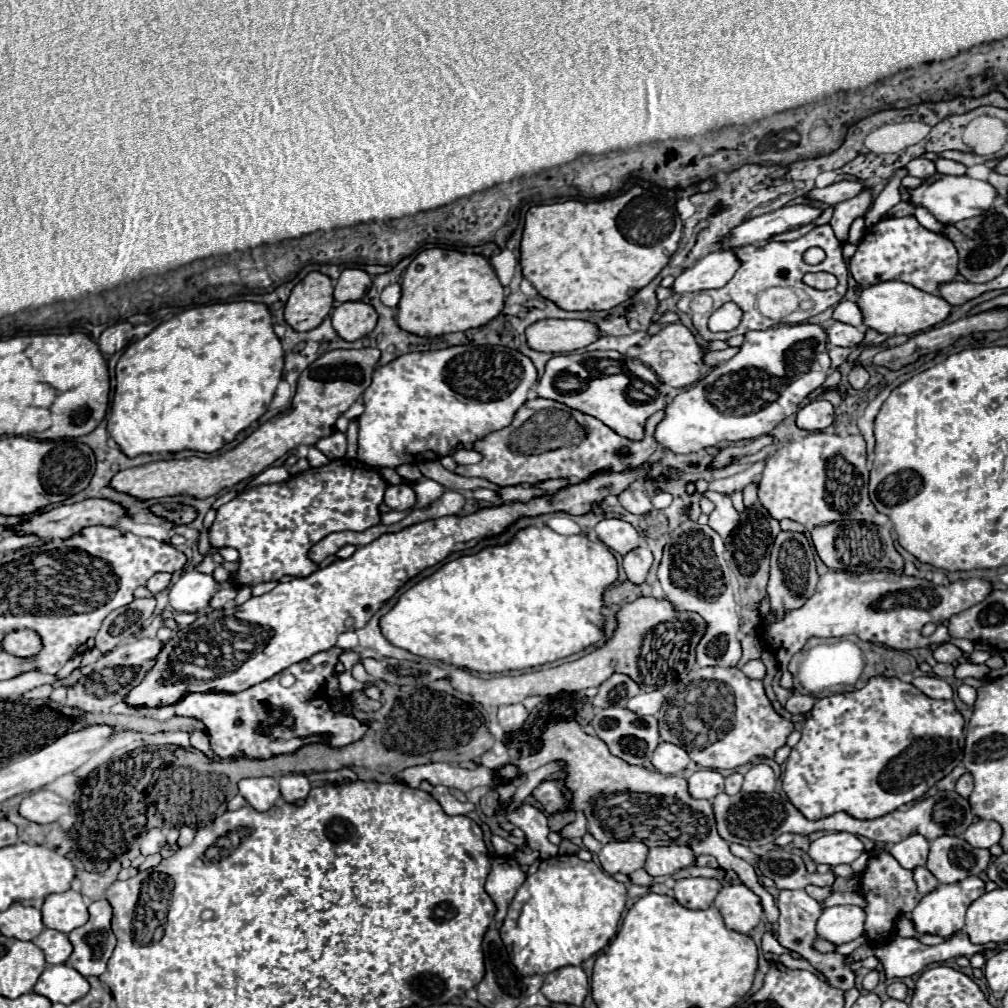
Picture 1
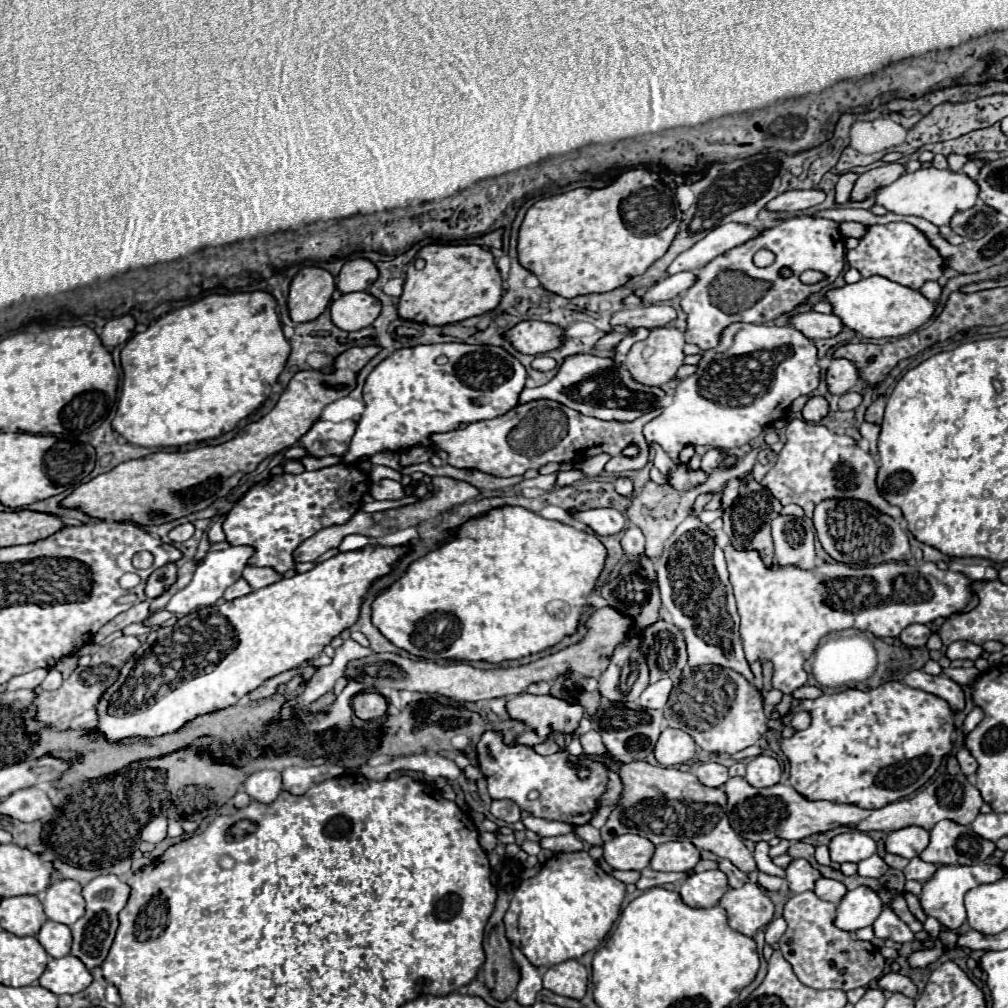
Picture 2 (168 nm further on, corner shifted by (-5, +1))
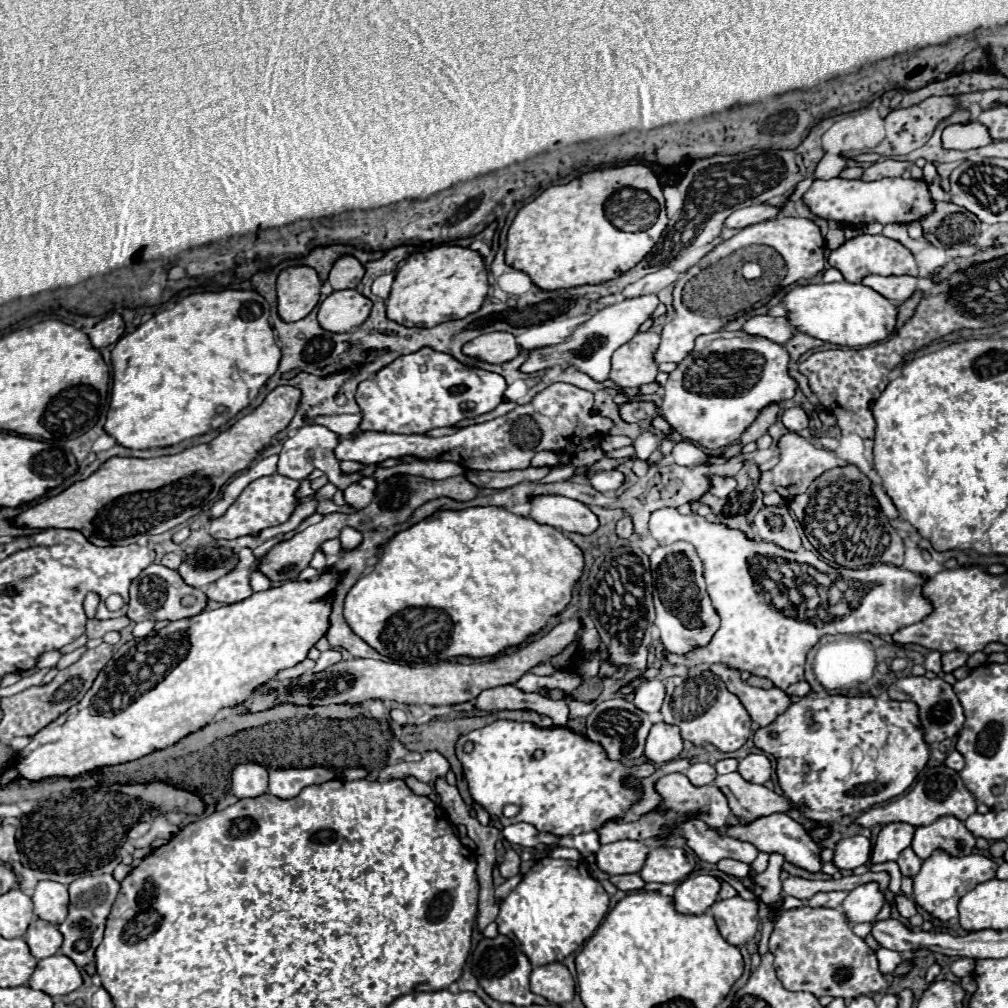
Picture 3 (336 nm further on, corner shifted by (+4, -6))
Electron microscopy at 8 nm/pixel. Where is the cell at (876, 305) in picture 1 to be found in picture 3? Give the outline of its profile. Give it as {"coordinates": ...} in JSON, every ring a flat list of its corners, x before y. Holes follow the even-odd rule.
{"coordinates":[[849,281,841,283,809,283,795,285,783,295,783,307,787,321,799,331,815,339,841,345,841,347,865,347,887,339,895,331,897,303,887,301,865,285]]}

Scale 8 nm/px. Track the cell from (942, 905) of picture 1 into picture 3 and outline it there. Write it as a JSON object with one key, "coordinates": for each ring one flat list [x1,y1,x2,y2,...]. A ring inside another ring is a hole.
{"coordinates":[[935,849,931,857,927,857,919,869,919,873,913,877,913,895,919,907,923,907,927,913,941,921,949,921,957,917,957,903,959,899,975,889,979,883,993,879,997,873,997,863,991,857,985,857,981,853,971,853,967,857,951,857,943,849]]}

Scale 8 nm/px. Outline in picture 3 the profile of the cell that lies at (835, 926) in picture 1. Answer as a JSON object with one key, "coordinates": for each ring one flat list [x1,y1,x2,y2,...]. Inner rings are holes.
{"coordinates":[[875,881,855,887,843,901,843,911,851,923,873,921,885,905,885,893]]}

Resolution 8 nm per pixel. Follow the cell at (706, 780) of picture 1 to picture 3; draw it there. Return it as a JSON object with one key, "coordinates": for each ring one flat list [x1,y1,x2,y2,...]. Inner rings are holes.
{"coordinates":[[693,763,687,771,685,771,685,775,689,777,689,781,693,783,693,785,711,785,713,781,715,781,715,777,717,777,717,771,715,771,715,767,713,765,709,765,709,763]]}

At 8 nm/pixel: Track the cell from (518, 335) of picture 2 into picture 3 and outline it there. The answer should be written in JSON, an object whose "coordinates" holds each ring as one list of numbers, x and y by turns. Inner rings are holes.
{"coordinates":[[485,333,465,343,461,351,485,363,505,363,519,355,519,345,511,333]]}

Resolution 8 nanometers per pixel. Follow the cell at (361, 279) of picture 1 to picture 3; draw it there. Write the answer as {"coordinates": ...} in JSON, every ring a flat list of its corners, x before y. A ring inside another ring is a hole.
{"coordinates":[[343,255,335,261,331,273,329,273,329,283,333,285,335,291,339,289,353,289,359,285,359,281,363,279,365,269,363,265,351,257,351,255]]}

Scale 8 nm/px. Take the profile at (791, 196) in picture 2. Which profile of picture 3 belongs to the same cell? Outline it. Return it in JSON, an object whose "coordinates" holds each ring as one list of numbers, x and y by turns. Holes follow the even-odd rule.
{"coordinates":[[753,205,753,207,743,207,737,209,735,213,731,213,731,217,727,217,725,227,731,229,743,229,767,219,773,219,779,213,779,209,775,205]]}

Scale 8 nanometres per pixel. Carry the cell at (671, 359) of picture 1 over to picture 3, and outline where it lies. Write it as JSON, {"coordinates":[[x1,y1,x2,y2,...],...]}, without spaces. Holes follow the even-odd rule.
{"coordinates":[[653,331,637,333,629,343,621,345,611,357,609,379,623,389,637,389,643,383,655,381,657,365,653,351,659,345,659,335]]}

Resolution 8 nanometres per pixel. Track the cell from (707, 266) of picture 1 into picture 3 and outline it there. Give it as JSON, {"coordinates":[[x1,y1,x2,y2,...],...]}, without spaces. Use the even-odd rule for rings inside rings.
{"coordinates":[[643,295,637,299,625,299,621,303,603,307,595,315,591,315,585,323,581,323,565,341,557,345,547,345,541,349,533,349,527,353,527,359,519,367,521,373,535,373,543,369,553,369,553,367,571,367,577,369,585,375,589,375,593,381,603,383,609,375,611,369,611,355,615,349,619,349,623,343,627,343,641,327,641,323,651,317,655,307,659,305,657,295]]}

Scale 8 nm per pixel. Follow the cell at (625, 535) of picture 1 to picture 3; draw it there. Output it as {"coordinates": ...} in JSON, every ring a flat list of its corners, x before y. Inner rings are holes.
{"coordinates":[[535,495,529,497,529,505,531,519,561,531,589,535,599,525,597,517,591,513,587,505,563,495]]}

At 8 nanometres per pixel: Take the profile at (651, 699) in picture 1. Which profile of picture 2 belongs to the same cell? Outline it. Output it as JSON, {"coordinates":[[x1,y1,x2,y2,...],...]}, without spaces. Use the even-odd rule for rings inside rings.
{"coordinates":[[670,678,658,680,656,684,650,684,650,686,640,694,638,702,640,702,640,706,644,706,644,708,662,710,664,704,668,702,670,690,672,690,672,680,670,680]]}

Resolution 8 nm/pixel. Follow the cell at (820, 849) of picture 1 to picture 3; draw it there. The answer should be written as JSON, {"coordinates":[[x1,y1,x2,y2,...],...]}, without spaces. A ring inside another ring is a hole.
{"coordinates":[[855,835,849,839,841,839,835,847,833,863,839,869,855,869,859,865,869,863,871,859,871,841,863,835]]}

